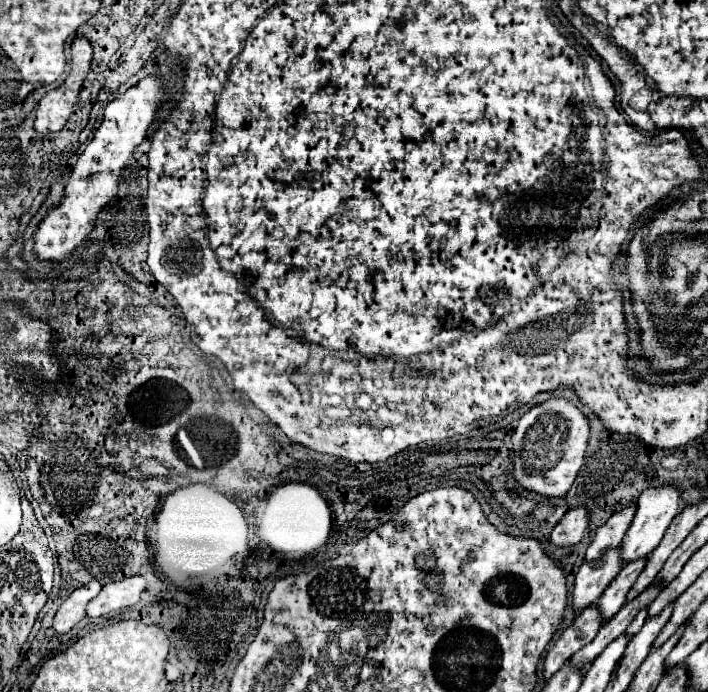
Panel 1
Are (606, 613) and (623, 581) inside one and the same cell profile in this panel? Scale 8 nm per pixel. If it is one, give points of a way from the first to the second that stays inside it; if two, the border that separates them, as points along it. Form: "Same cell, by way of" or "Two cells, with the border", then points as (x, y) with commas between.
Same cell, by way of (610, 593)

